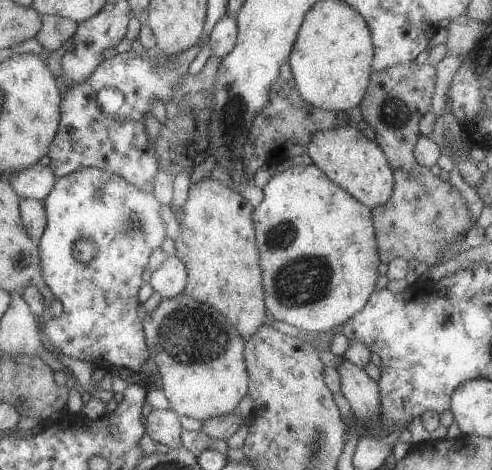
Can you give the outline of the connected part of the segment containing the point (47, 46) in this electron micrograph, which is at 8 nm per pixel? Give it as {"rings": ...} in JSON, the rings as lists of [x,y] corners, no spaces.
{"rings":[[[43,16],[44,26],[38,34],[38,41],[43,46],[44,51],[59,51],[64,48],[66,41],[71,41],[78,24],[72,19],[58,16]]]}

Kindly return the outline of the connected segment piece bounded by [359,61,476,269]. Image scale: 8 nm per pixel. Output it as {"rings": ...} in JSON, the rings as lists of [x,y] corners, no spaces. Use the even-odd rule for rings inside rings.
{"rings":[[[414,61],[395,64],[385,70],[371,72],[367,91],[359,102],[362,122],[373,129],[375,142],[383,152],[394,177],[393,194],[389,196],[389,200],[383,206],[375,206],[370,210],[378,258],[381,263],[387,264],[398,257],[407,262],[411,260],[416,260],[418,263],[423,262],[430,269],[443,262],[441,252],[449,244],[453,244],[453,240],[457,240],[457,236],[465,234],[465,230],[471,230],[476,226],[476,219],[471,218],[461,194],[448,182],[439,180],[438,176],[433,176],[429,169],[420,166],[414,158],[413,148],[420,136],[418,125],[423,114],[431,110],[435,80],[435,68],[426,62],[421,66],[417,66]]]}

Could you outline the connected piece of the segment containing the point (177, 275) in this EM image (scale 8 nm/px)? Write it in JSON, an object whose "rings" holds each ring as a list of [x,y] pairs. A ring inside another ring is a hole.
{"rings":[[[176,255],[169,256],[151,273],[149,284],[162,298],[173,298],[185,290],[187,270]]]}

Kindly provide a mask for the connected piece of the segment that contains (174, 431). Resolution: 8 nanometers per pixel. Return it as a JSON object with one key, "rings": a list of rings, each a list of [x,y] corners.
{"rings":[[[153,409],[147,418],[143,419],[144,434],[147,434],[153,442],[164,445],[168,449],[177,450],[181,447],[178,415],[172,410]]]}

